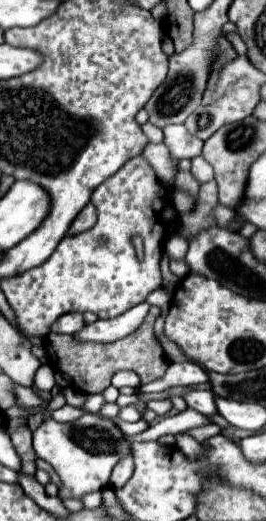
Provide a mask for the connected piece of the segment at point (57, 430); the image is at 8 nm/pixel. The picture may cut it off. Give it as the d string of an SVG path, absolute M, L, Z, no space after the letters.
M84 414L72 424L60 424L48 418L32 432L32 446L38 458L46 460L60 476L60 498L82 498L86 492L106 488L112 468L118 464L118 460L130 454L130 444L118 426L96 414Z

